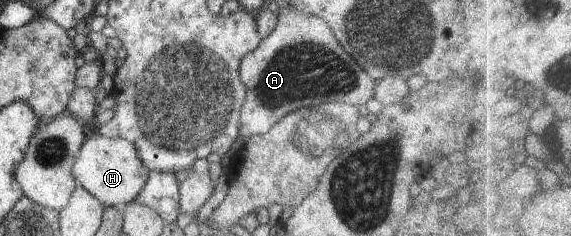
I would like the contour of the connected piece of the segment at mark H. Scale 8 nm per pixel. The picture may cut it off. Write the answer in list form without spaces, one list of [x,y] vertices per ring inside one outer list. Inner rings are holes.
[[[95,134],[86,139],[71,171],[78,181],[77,185],[87,189],[101,204],[121,209],[137,198],[150,173],[141,163],[137,147],[133,143],[120,138],[108,139],[102,134]]]

